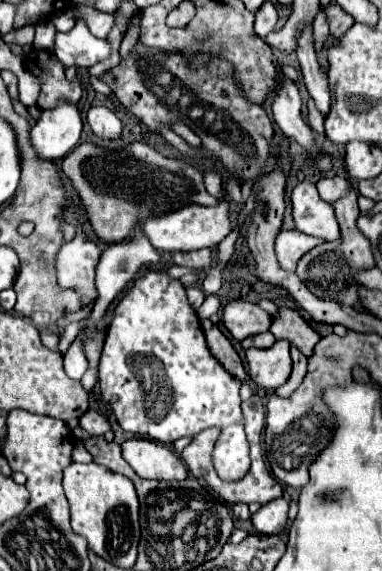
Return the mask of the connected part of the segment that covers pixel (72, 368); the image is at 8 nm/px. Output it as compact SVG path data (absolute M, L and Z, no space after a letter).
M79 339L73 341L73 345L69 347L69 351L63 355L63 359L65 359L65 373L67 373L71 379L79 381L79 379L83 377L83 373L87 371L87 361L85 361L85 355L83 355L83 351L81 351Z

